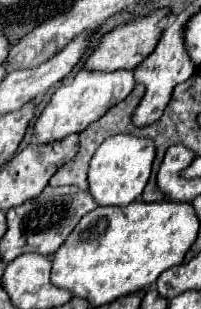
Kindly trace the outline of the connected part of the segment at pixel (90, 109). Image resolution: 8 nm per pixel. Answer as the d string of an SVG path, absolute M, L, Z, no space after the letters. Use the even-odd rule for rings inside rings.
M80 70L74 76L74 80L62 84L54 92L52 100L48 102L48 106L44 108L44 112L36 120L34 142L36 144L48 144L48 142L56 142L56 140L66 138L72 132L82 132L88 124L102 118L114 104L124 100L132 92L134 86L136 86L136 80L134 80L132 70L114 70L114 72Z

